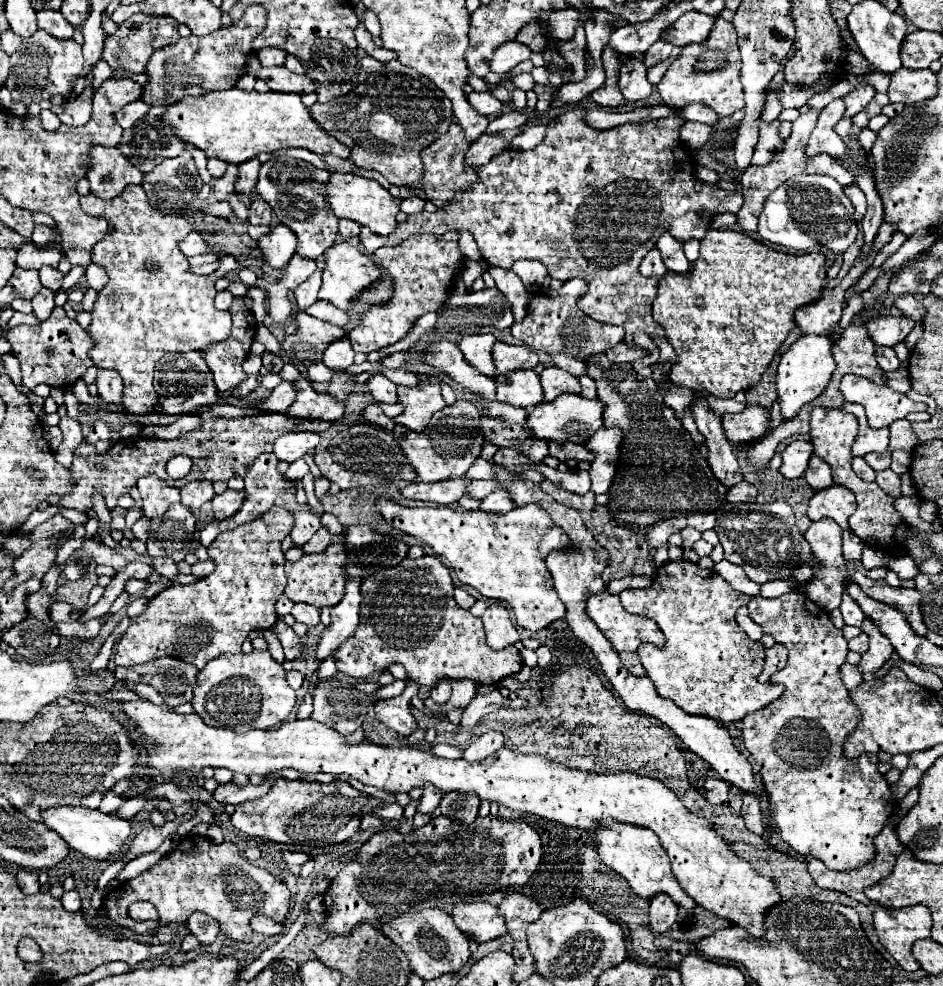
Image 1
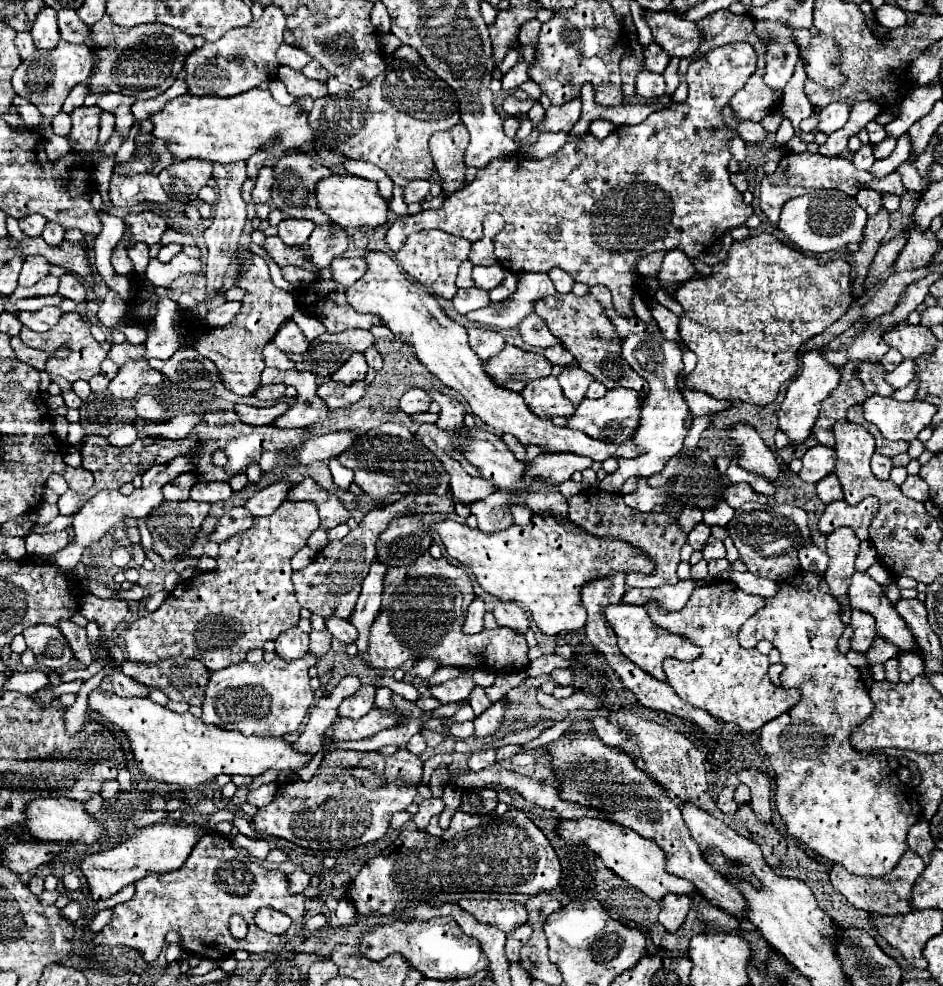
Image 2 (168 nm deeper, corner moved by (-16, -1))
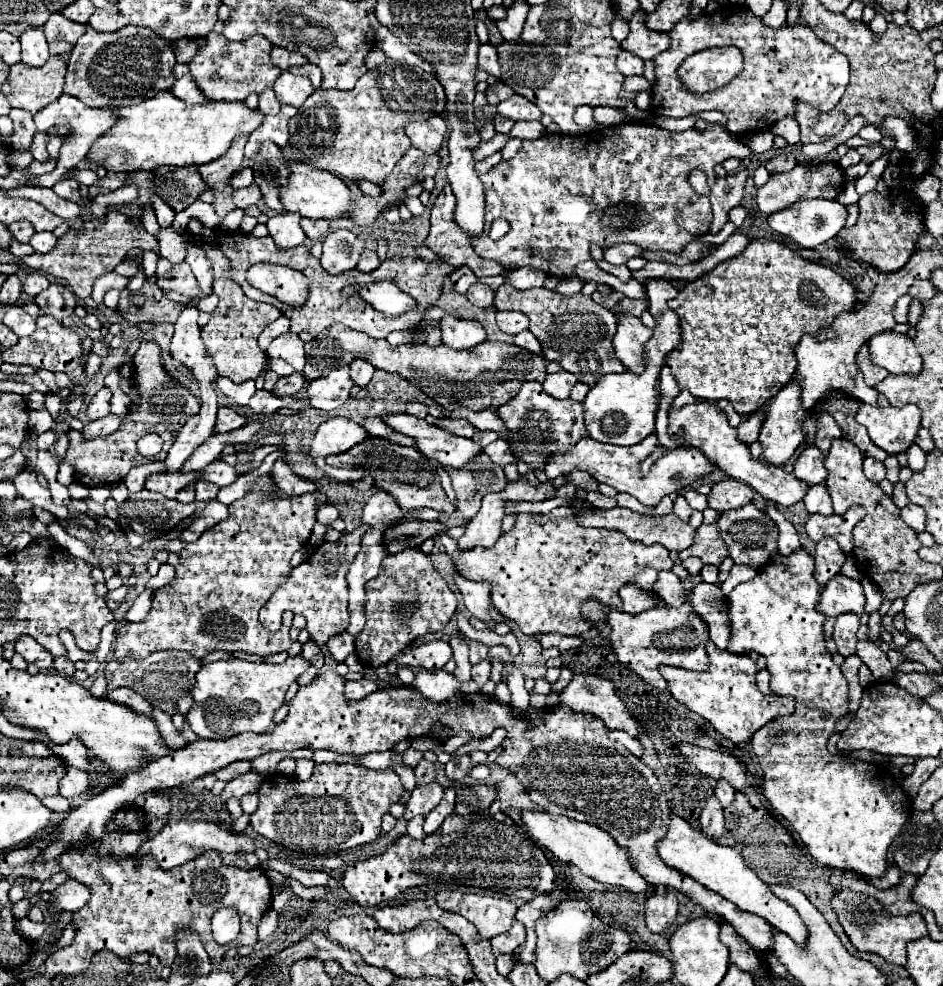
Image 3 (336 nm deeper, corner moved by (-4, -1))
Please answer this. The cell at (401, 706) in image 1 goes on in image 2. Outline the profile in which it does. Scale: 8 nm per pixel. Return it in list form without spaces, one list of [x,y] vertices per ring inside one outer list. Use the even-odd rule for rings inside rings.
[[[420,734],[412,736],[410,742],[408,742],[408,746],[406,746],[406,750],[412,752],[412,754],[416,754],[416,756],[422,756],[422,754],[426,752],[426,742],[424,742],[424,738],[422,738]]]

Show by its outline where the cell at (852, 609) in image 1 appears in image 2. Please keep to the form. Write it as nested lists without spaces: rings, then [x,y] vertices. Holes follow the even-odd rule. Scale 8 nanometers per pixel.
[[[854,610],[852,612],[852,628],[854,628],[854,636],[850,640],[850,650],[856,650],[856,652],[866,652],[868,646],[872,644],[874,636],[876,636],[876,624],[874,624],[874,618],[866,612],[860,612],[860,610]]]

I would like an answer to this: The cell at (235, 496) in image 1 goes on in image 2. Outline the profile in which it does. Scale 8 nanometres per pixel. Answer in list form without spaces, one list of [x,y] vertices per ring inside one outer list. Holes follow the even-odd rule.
[[[278,480],[266,488],[262,488],[260,492],[256,492],[248,502],[246,508],[252,516],[270,516],[274,514],[274,510],[286,500],[288,490],[294,484],[290,480]]]

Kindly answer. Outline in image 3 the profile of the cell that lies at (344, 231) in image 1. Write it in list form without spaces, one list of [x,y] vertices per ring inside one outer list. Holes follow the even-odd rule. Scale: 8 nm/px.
[[[336,230],[328,234],[322,246],[324,246],[324,252],[322,252],[320,262],[324,270],[328,270],[330,274],[338,274],[338,272],[356,268],[358,258],[364,250],[362,242],[350,230]]]

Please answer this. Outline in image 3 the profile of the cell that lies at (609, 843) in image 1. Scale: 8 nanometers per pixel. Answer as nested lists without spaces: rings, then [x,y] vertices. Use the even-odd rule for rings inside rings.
[[[522,812],[522,820],[524,820],[528,834],[536,840],[536,844],[542,844],[558,860],[578,866],[582,870],[582,874],[586,874],[602,884],[622,886],[636,894],[650,892],[650,884],[644,882],[644,878],[632,866],[628,850],[618,846],[616,840],[602,828],[598,828],[594,824],[586,824],[586,822],[576,822],[566,816],[554,816],[548,812]]]

